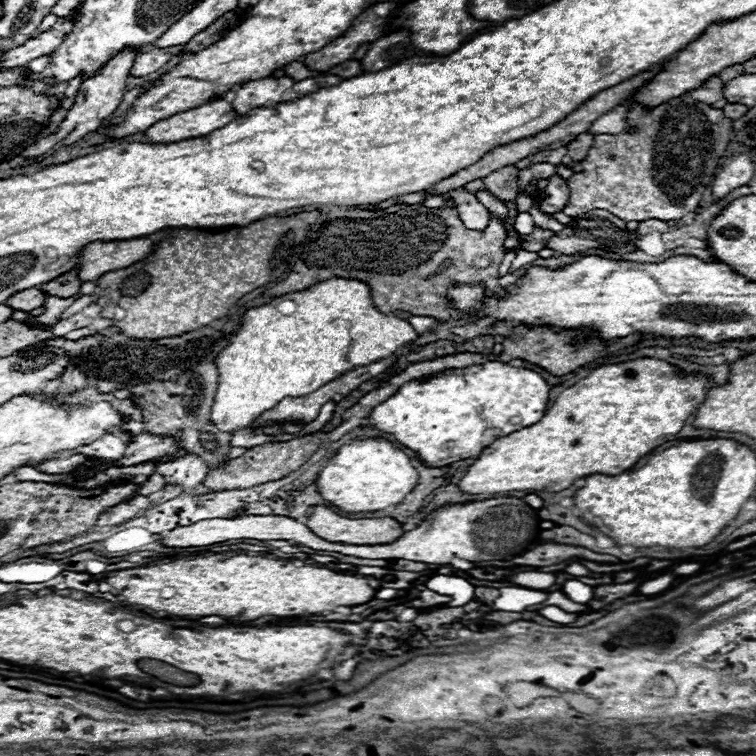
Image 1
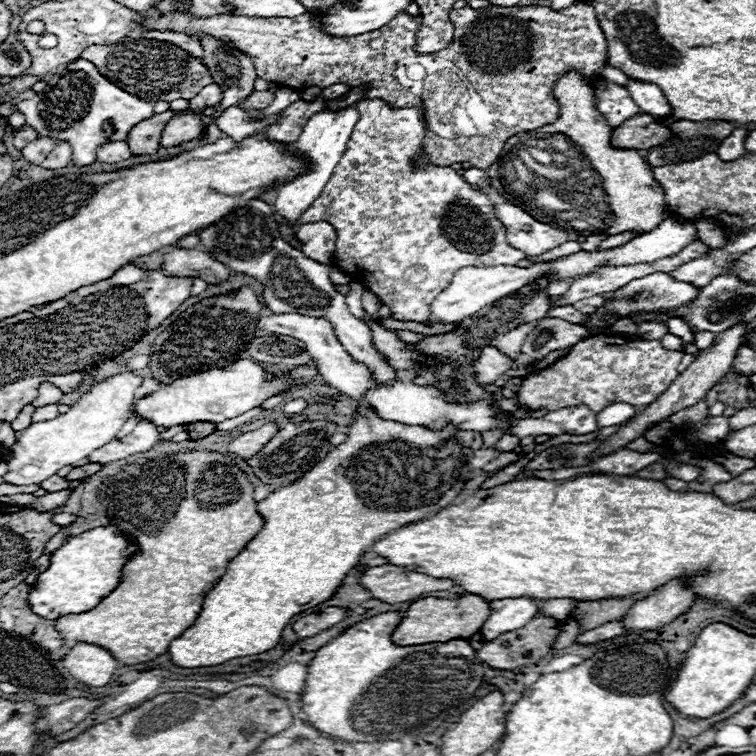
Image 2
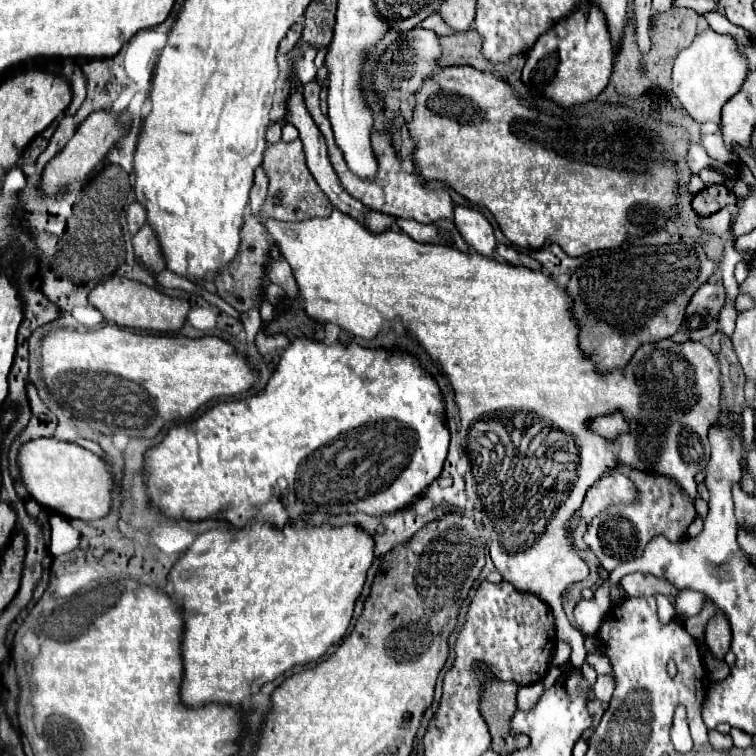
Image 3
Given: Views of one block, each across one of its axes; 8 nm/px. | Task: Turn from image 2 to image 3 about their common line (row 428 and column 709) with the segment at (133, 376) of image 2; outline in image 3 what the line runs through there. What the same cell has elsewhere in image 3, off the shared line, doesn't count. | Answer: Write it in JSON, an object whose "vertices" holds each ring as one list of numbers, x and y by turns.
{"vertices":[[706,28,696,40,678,54,674,62,672,92,680,100,680,106,700,124,720,122,722,106,738,92,740,84,748,74,748,60,740,52,740,44,730,34,718,34,712,28]]}

